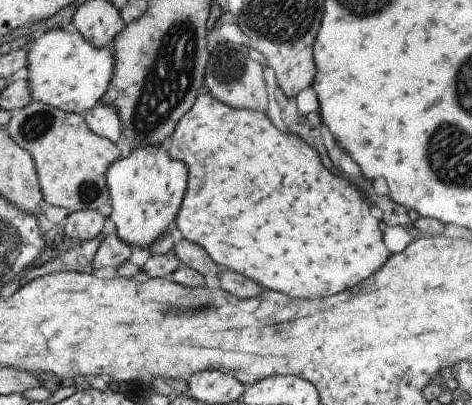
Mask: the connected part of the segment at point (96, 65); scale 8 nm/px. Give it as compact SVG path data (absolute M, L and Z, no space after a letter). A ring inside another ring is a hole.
M73 28L47 30L29 44L29 92L37 102L47 104L49 108L59 108L61 112L83 116L103 98L113 78L113 66L115 54L111 44L105 48L95 48L87 44L87 40Z

